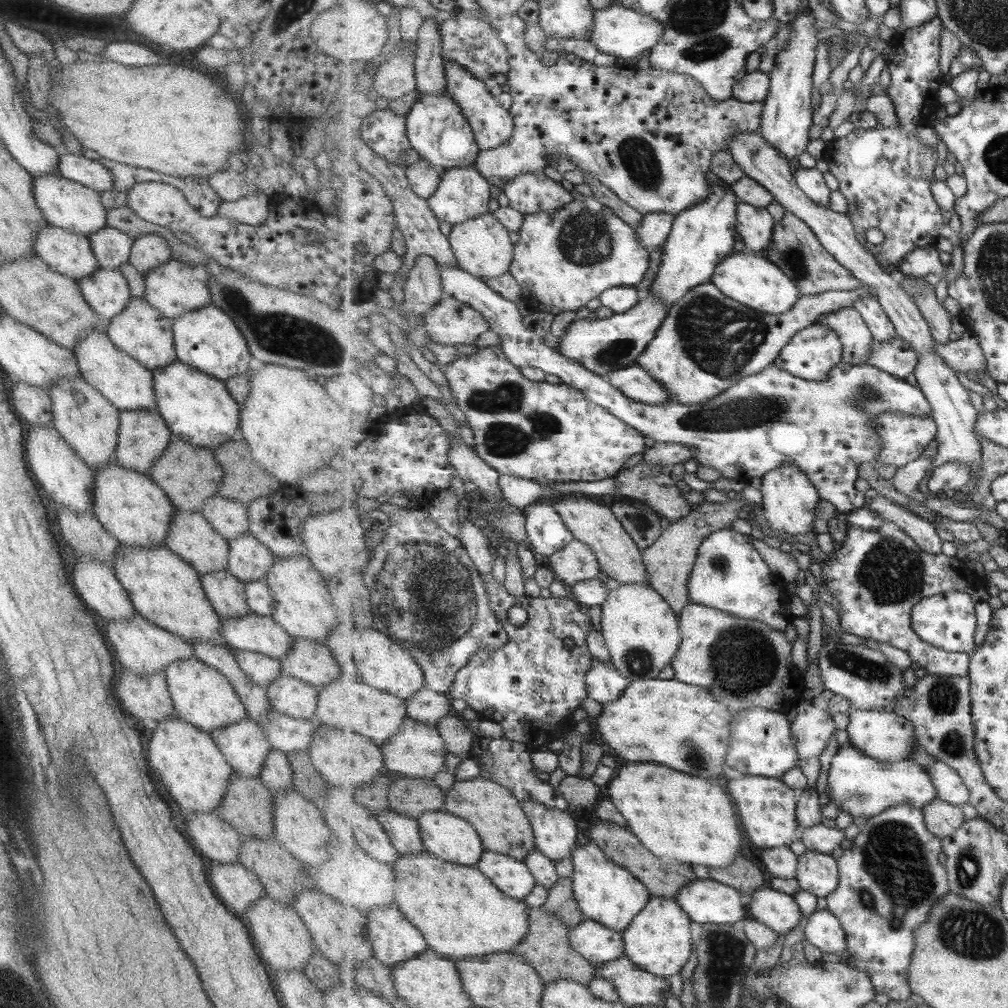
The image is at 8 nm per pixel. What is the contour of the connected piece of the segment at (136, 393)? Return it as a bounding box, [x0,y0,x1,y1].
[72,332,155,410]

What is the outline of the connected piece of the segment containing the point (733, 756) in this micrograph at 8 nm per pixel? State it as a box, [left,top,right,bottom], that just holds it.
[727,707,799,779]

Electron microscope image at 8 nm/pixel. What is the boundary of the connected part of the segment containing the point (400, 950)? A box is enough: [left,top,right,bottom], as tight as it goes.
[367,904,429,969]

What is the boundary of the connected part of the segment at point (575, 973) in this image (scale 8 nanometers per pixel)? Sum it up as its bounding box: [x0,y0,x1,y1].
[513,907,595,985]

